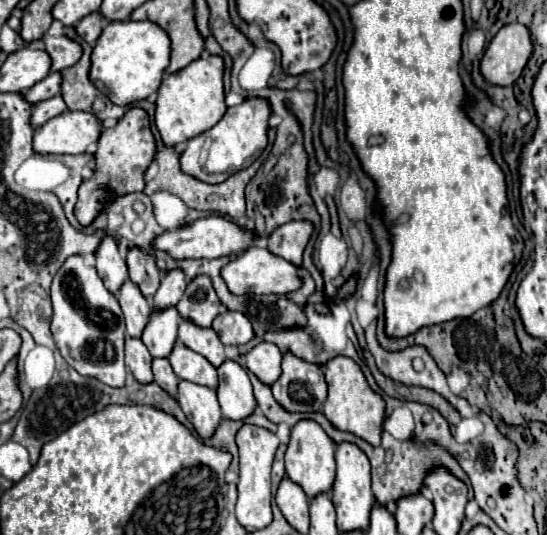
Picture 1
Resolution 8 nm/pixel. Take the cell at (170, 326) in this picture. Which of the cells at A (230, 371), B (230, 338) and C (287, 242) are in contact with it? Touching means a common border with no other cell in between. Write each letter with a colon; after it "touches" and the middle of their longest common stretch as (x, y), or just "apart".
A: apart
B: apart
C: apart

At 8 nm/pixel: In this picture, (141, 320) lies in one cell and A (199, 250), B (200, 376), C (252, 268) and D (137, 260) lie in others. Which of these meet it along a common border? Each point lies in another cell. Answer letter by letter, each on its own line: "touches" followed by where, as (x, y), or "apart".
A: apart
B: apart
C: apart
D: touches (139, 289)

